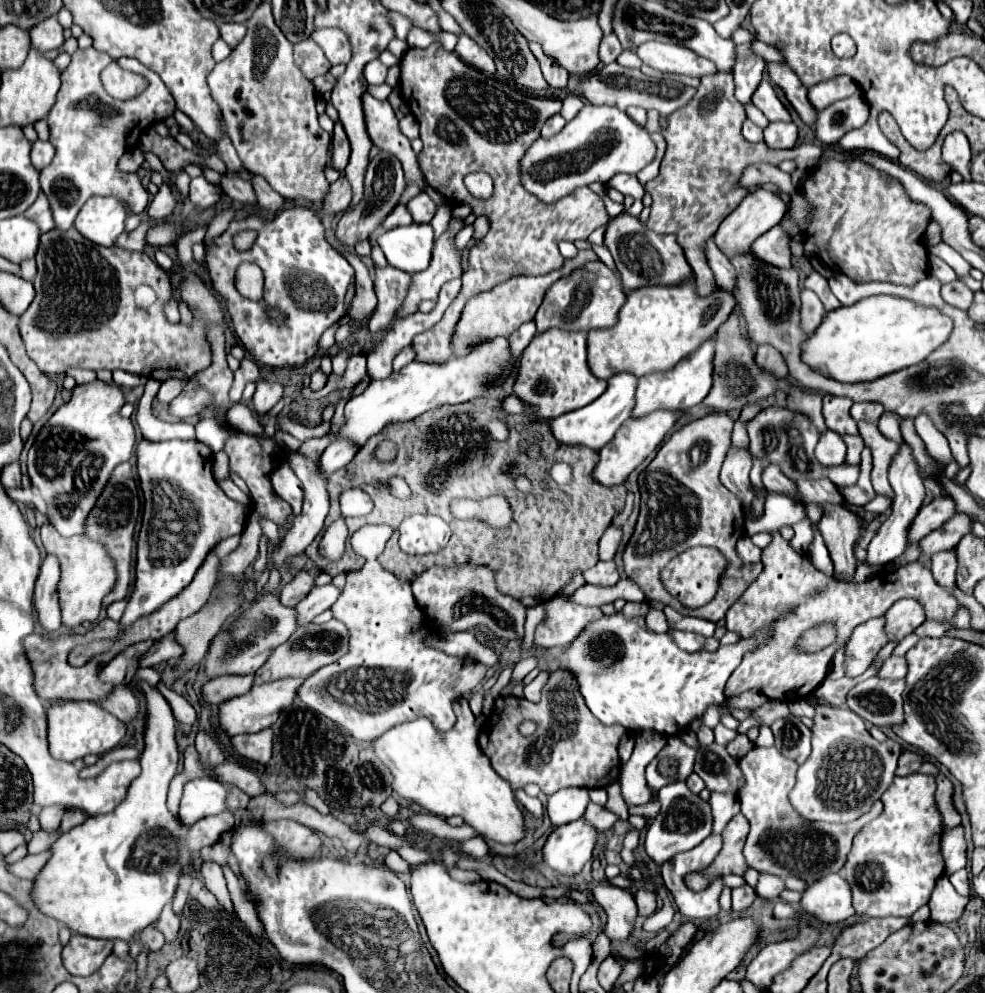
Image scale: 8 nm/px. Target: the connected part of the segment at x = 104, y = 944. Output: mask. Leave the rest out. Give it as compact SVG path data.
M72 934L68 946L62 952L64 968L74 976L90 976L112 954L112 940L96 940Z

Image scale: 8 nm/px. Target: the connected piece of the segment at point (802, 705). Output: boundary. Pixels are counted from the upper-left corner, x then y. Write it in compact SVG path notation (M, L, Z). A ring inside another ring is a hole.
M804 699L788 702L790 714L794 717L809 717L814 716L814 708L808 706Z

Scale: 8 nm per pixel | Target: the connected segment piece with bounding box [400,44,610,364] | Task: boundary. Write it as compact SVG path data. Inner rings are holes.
M432 44L430 48L408 48L400 60L400 92L402 100L408 104L410 112L420 124L420 138L424 142L422 152L418 154L418 166L422 172L422 178L428 186L438 188L444 192L444 196L452 202L468 202L474 208L476 216L488 216L490 218L490 232L470 248L470 258L468 258L468 270L462 274L462 290L454 298L454 302L446 308L442 320L434 324L434 328L416 334L412 340L412 348L416 352L418 362L428 362L428 364L444 364L450 360L450 336L454 332L454 324L458 322L458 316L464 308L464 304L476 296L478 292L492 290L494 286L510 280L512 276L542 276L552 270L562 268L564 258L558 252L558 242L568 240L586 240L596 228L608 224L610 216L604 208L604 202L596 192L590 188L580 188L566 200L560 200L558 204L542 204L536 196L530 196L524 188L522 182L518 180L518 160L524 156L526 148L540 136L540 128L544 122L558 114L562 108L560 100L550 100L550 98L532 98L516 88L512 88L508 82L498 82L494 78L484 76L476 68L470 68L466 62L458 58L454 52L446 52L440 44ZM468 172L486 172L494 180L494 194L486 200L474 198L466 186L464 186L464 176Z

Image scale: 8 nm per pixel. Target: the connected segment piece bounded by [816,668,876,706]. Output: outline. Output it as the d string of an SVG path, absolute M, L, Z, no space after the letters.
M868 668L868 670L866 670L860 678L856 678L856 680L850 680L850 678L830 680L830 678L826 678L826 680L816 688L816 696L818 696L818 698L824 698L826 702L830 702L830 704L834 704L834 706L844 706L846 692L848 692L854 684L858 684L858 682L862 682L862 680L874 676L874 674L876 674L876 670L874 670L874 668Z

